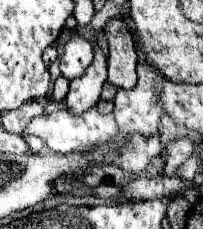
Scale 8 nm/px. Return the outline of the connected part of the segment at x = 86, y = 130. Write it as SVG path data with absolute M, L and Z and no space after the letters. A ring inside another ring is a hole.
M57 109L53 113L43 113L41 117L35 117L23 131L23 137L37 135L45 141L45 145L55 153L71 153L71 151L89 151L95 145L103 145L111 141L117 135L117 125L113 115L99 115L97 109L91 109L79 117L71 115L67 109Z

